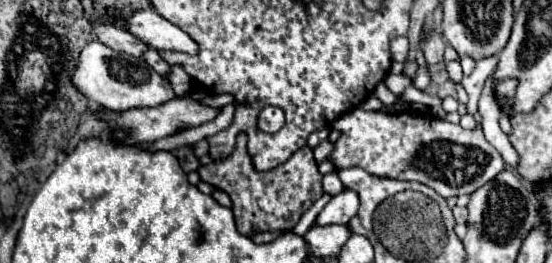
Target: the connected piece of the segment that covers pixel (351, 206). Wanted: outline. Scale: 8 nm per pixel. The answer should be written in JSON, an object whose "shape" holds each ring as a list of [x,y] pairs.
{"shape":[[[343,191],[335,195],[317,215],[315,225],[347,225],[349,219],[357,213],[359,197],[353,191]]]}

